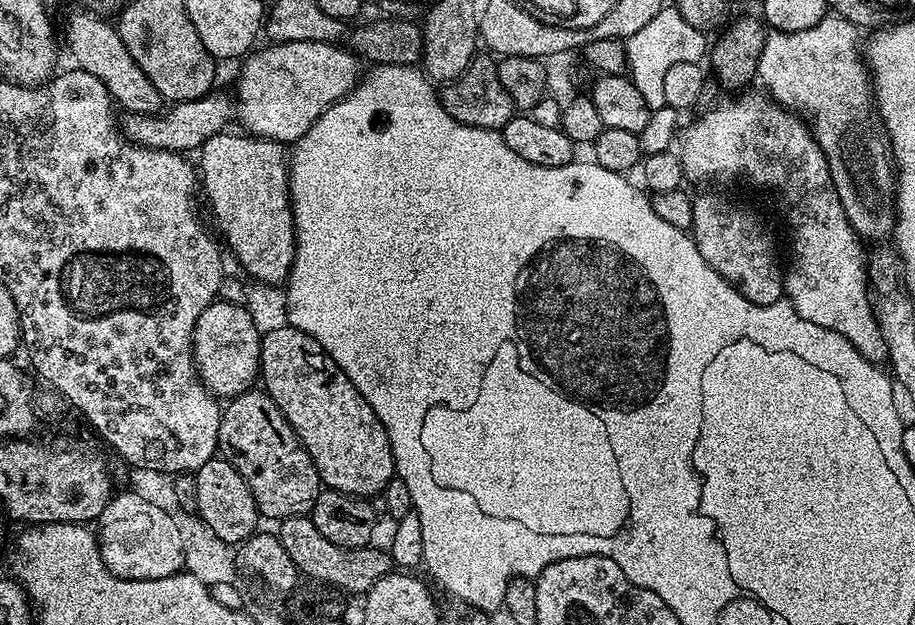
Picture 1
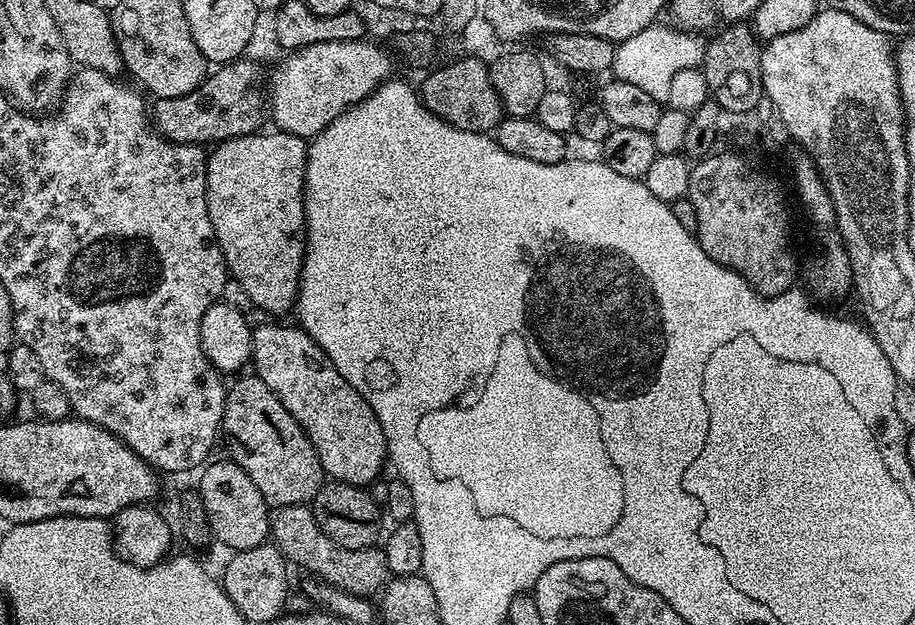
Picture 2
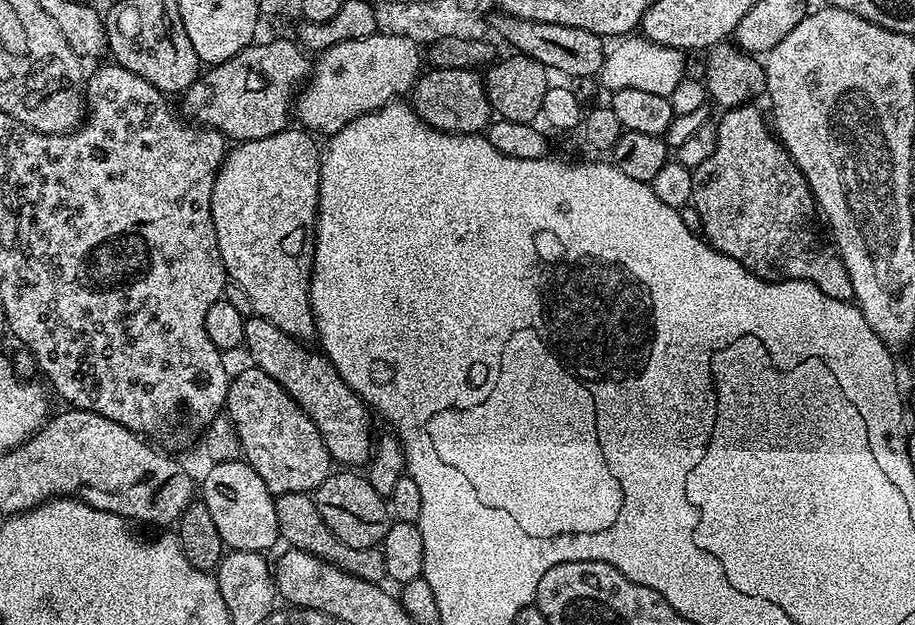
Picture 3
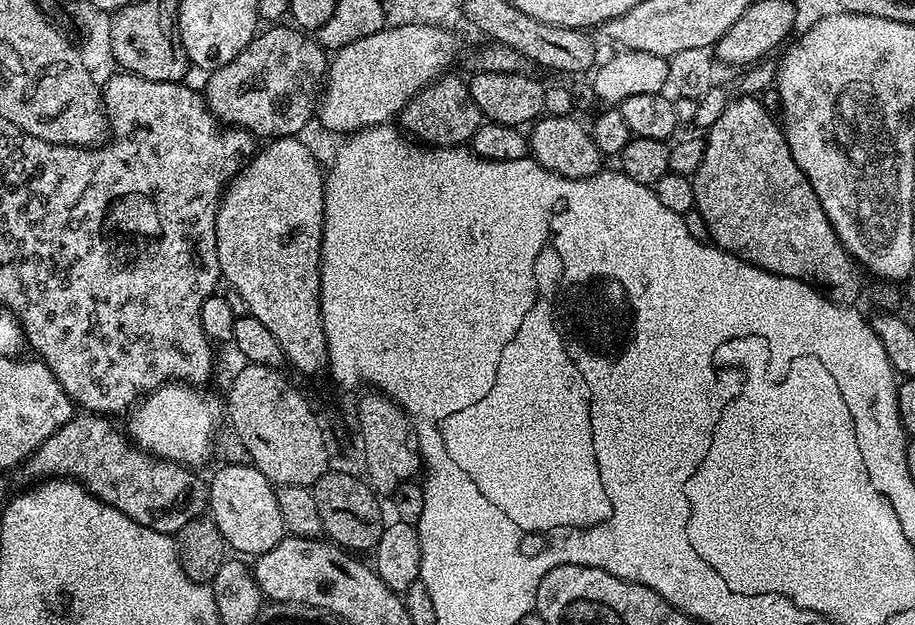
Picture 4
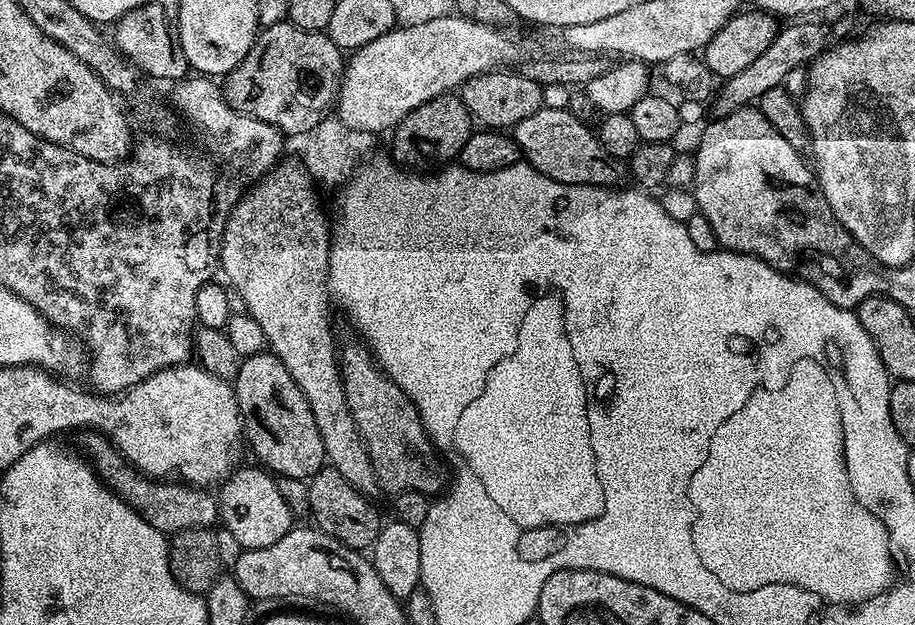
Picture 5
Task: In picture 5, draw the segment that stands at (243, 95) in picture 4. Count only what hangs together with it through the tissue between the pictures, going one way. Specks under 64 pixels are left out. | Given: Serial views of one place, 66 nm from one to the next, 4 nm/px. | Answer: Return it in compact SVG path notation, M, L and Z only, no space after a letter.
M283 22L265 27L257 35L251 50L238 62L234 71L223 77L226 102L234 110L275 126L285 137L291 137L322 122L333 111L340 94L340 80L346 67L345 53L324 32L307 32Z

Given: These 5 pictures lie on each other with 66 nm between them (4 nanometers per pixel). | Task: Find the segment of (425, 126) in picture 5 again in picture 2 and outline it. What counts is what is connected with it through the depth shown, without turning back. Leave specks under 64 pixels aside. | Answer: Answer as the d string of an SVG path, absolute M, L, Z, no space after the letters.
M468 56L465 60L456 60L445 68L439 68L429 71L424 85L418 88L420 99L429 113L450 122L450 126L458 126L458 130L491 133L506 113L498 98L498 90L494 90L494 82L490 82L489 65L483 64L476 56Z

